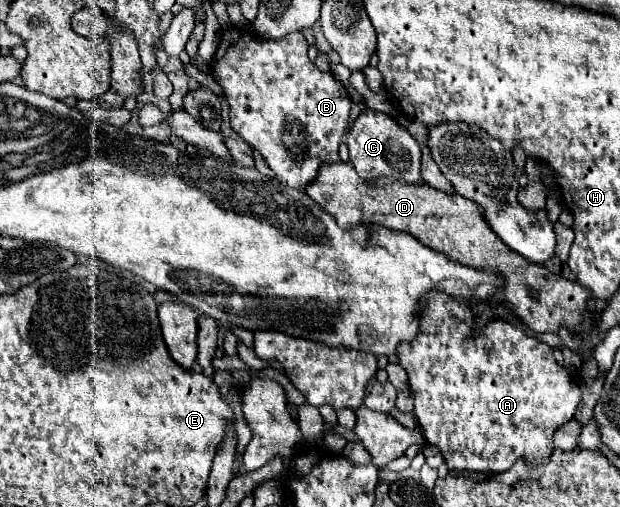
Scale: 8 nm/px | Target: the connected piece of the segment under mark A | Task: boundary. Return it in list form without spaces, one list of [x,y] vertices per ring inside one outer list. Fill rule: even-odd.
[[[432,294],[432,298],[424,298],[424,302],[428,302],[428,314],[424,314],[424,322],[420,322],[418,336],[400,346],[398,358],[408,372],[414,394],[414,414],[426,444],[440,450],[450,472],[492,476],[506,472],[518,460],[524,460],[530,468],[546,464],[554,452],[554,432],[574,418],[582,402],[580,384],[572,378],[568,366],[560,366],[554,360],[550,346],[508,322],[490,322],[472,336],[474,316],[470,316],[460,302],[452,302],[442,294]]]

